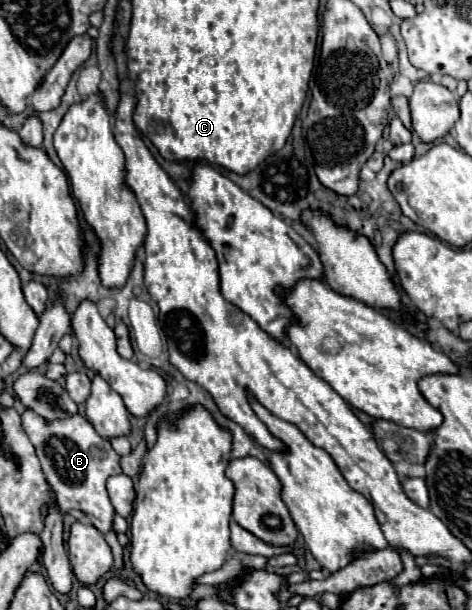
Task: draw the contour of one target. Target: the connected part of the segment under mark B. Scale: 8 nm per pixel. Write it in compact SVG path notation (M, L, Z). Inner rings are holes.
M25 411L21 419L27 437L37 449L45 479L55 491L57 505L65 513L71 509L83 511L101 533L113 531L115 509L111 505L105 483L111 475L121 473L121 457L115 453L111 443L107 439L101 439L93 425L81 415L73 415L73 419L65 419L65 423L41 423L41 419L33 415L33 411Z

